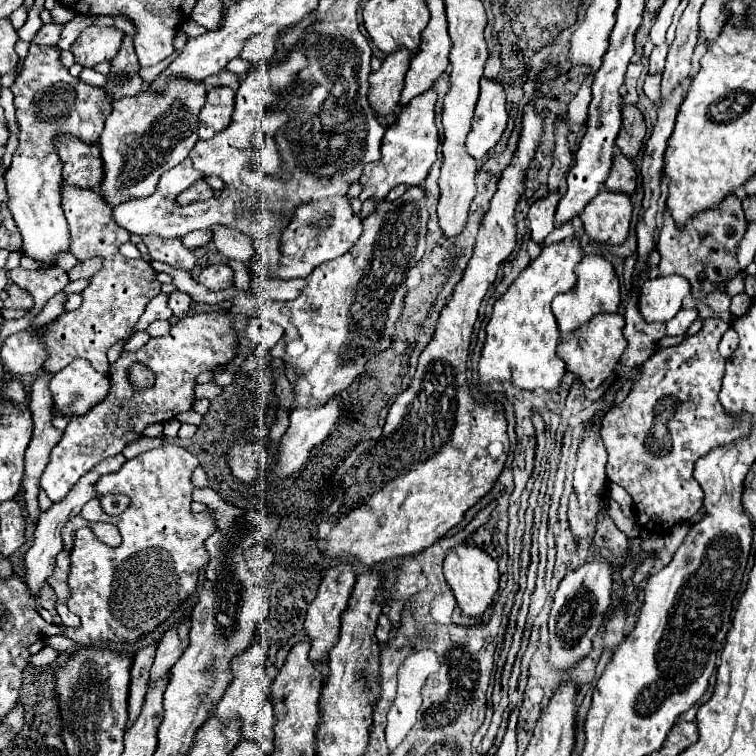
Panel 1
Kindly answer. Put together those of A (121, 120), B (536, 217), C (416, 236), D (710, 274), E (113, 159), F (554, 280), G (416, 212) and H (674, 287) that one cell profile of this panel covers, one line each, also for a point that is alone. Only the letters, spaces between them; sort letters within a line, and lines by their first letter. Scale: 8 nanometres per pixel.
A E
B
C G
D
F
H

